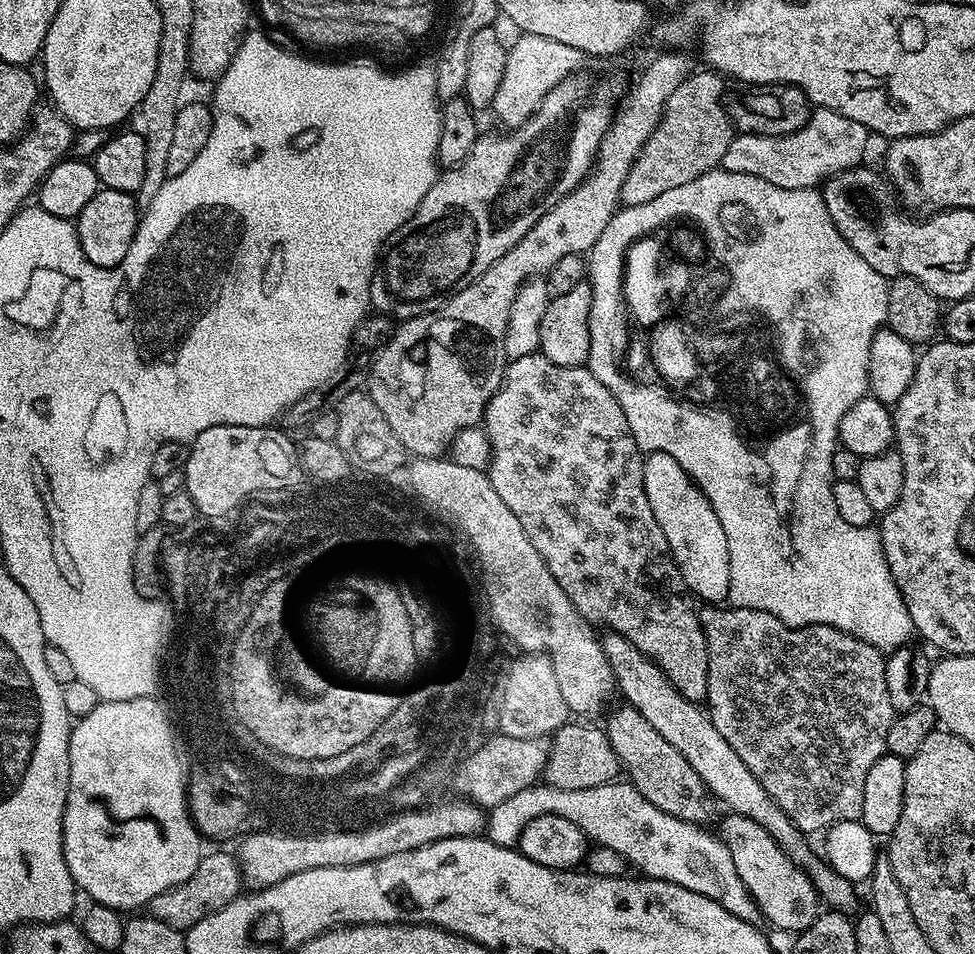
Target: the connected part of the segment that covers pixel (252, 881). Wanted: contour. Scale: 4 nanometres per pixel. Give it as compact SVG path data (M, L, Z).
M456 798L439 808L437 812L432 809L426 809L428 816L404 816L389 829L380 828L380 832L372 832L372 836L324 836L324 840L302 840L300 842L274 842L273 838L266 836L262 832L256 832L253 836L243 837L239 841L238 863L242 873L242 880L245 885L249 884L249 889L259 890L269 888L271 884L282 882L282 878L290 878L290 874L298 874L302 870L311 868L349 868L358 866L366 862L381 860L392 854L399 852L413 852L416 848L421 848L427 844L433 844L439 840L445 840L451 836L479 836L485 830L486 816L476 804L469 802L464 798Z

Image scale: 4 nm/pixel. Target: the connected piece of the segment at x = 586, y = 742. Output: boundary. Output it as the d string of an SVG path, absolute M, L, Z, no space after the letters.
M575 722L563 724L551 737L550 745L548 761L545 762L542 776L553 788L582 790L602 786L613 783L617 779L616 771L621 771L621 762L616 757L614 747L608 741L603 727L583 728Z

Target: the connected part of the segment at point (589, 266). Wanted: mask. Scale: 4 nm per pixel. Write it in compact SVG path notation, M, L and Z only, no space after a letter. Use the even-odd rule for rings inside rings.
M722 166L712 168L700 177L694 178L692 182L683 183L682 186L677 186L674 190L669 190L666 194L659 195L658 198L655 198L652 202L646 202L645 205L630 205L628 207L621 206L617 208L614 218L610 218L610 222L606 224L606 230L602 230L602 234L598 237L598 242L594 242L592 249L586 253L586 282L592 291L592 297L590 298L590 350L588 351L588 363L586 365L588 372L594 374L594 378L598 378L598 382L602 382L602 386L606 386L606 390L610 390L610 394L614 394L614 398L618 398L618 406L622 406L622 414L626 414L626 422L630 426L630 434L634 438L634 442L640 448L641 453L661 452L662 454L670 454L670 458L674 458L674 462L678 462L678 466L682 466L682 470L686 470L688 477L700 487L704 494L706 494L710 506L714 506L714 514L718 514L718 522L722 522L722 530L726 530L726 546L730 546L730 590L728 591L727 603L734 608L753 608L754 610L769 612L770 614L777 616L782 622L789 624L792 628L804 628L808 624L825 624L826 626L834 626L838 630L842 630L846 634L850 634L862 642L870 642L870 646L874 646L881 650L895 650L897 648L905 647L905 645L911 641L908 639L913 639L914 636L912 619L906 610L906 602L902 598L902 594L898 590L898 586L890 574L890 566L884 557L879 531L872 526L866 528L863 528L862 526L850 526L850 522L846 522L846 518L842 518L842 514L838 514L838 506L834 506L834 490L832 489L834 483L834 477L832 475L832 459L834 458L840 439L840 419L842 418L842 414L846 414L846 410L850 410L850 406L854 406L854 402L858 402L869 391L868 363L870 362L870 346L872 345L872 340L876 337L877 332L880 331L882 325L888 319L888 286L890 280L889 277L878 274L878 270L874 270L874 266L870 266L870 262L866 262L866 258L862 258L862 254L858 254L858 250L854 250L854 246L850 246L850 242L846 242L846 238L842 238L842 234L838 234L838 230L834 226L834 218L830 218L830 210L826 208L826 202L824 201L823 195L821 195L816 188L786 190L786 186L774 186L774 182L766 182L766 178L754 178L754 174L734 174ZM675 220L689 220L690 223L697 224L697 226L692 226L695 226L698 229L699 235L703 236L707 255L709 257L712 255L713 258L728 271L728 276L732 279L732 284L726 285L725 288L720 284L715 285L713 283L711 285L710 291L715 299L713 299L709 308L704 306L688 306L686 312L674 312L674 310L672 310L670 318L657 320L651 325L648 333L648 353L644 359L644 369L642 372L644 376L652 376L653 381L648 380L643 384L642 381L638 380L640 378L629 374L626 371L625 365L622 363L625 359L624 347L626 346L626 328L636 328L636 324L650 324L650 322L642 322L640 318L636 318L636 310L634 310L634 308L624 305L625 256L628 252L628 248L634 246L639 240L659 233L659 228L664 228L667 224L674 223ZM752 312L764 312L764 314L758 314L758 318L756 318L756 314L754 314L754 316L750 318L750 320L756 322L756 324L752 324L750 330L748 330L748 328L744 330L744 338L722 338L722 356L706 356L706 360L692 360L692 358L690 358L690 350L687 350L688 344L686 344L686 334L694 334L694 332L698 330L698 328L694 328L694 326L736 324L736 314L752 314ZM676 376L678 379L684 380L680 384L680 396L674 389L668 388L668 384L675 382Z

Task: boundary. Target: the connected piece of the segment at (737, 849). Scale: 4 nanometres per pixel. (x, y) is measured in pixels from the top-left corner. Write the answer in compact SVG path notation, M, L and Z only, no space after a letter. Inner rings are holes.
M728 812L725 817L725 820L720 824L720 830L718 830L719 840L726 846L726 850L730 850L734 870L738 870L738 878L742 878L746 890L755 898L758 910L762 910L765 921L773 928L790 930L797 934L806 931L816 921L818 915L816 887L813 886L808 873L803 868L799 868L784 853L782 846L778 846L778 842L774 842L774 838L770 838L766 829L758 822L754 822L754 818L746 818L737 812Z

